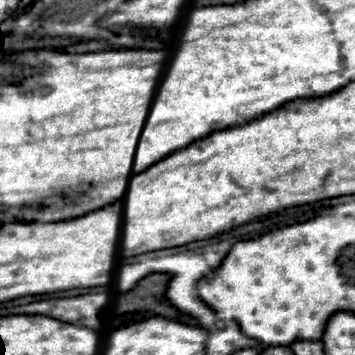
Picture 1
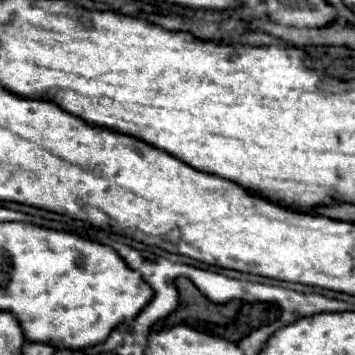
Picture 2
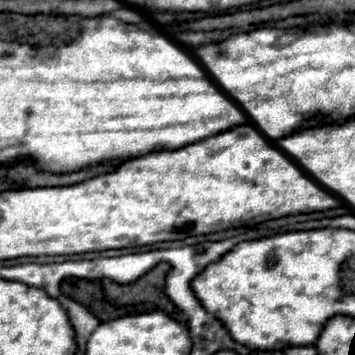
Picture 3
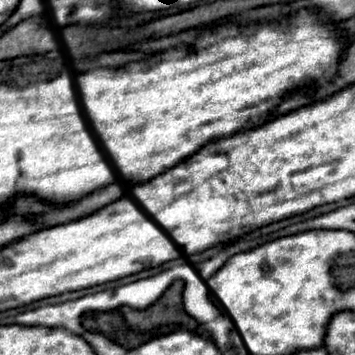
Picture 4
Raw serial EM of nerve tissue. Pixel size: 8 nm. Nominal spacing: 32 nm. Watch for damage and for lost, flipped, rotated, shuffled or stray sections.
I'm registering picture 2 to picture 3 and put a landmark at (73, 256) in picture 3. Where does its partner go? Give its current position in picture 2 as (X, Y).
(274, 281)

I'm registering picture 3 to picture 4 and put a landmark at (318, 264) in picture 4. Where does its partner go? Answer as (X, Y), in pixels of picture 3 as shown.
(326, 263)

